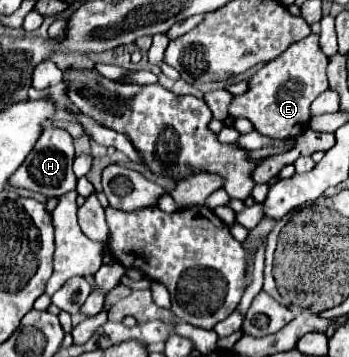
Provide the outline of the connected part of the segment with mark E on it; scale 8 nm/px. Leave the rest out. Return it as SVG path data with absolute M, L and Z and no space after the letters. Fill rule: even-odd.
M319 35L291 45L281 57L265 63L251 79L249 89L243 95L235 95L229 103L231 117L245 117L251 121L255 131L269 139L289 139L303 133L309 125L309 105L319 93L329 89L327 83L327 55L319 47Z

